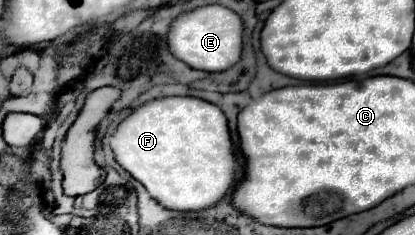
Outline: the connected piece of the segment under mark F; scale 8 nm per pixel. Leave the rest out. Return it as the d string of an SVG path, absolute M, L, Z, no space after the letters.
M158 97L136 107L110 137L114 159L166 209L194 211L218 203L234 181L234 155L228 121L220 107L198 97Z

